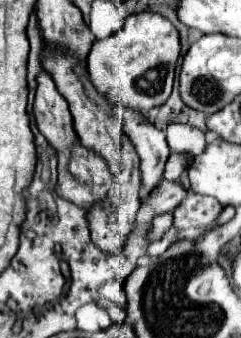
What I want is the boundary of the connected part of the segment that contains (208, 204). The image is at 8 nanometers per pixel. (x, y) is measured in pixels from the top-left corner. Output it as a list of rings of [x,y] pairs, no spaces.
[[[189,192],[187,198],[173,210],[173,228],[187,230],[195,226],[207,226],[215,222],[219,212],[221,204],[215,198]]]

